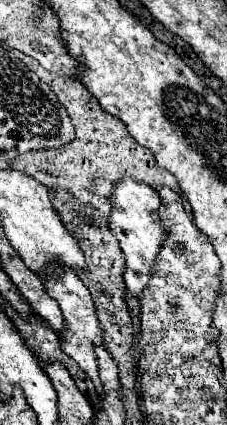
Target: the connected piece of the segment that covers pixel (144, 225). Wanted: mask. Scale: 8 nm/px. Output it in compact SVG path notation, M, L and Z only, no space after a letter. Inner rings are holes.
M125 179L123 183L117 185L117 189L111 197L111 203L113 203L113 209L111 209L109 229L119 239L123 255L127 259L125 285L131 293L135 293L135 297L141 297L151 279L151 269L161 251L161 243L165 243L165 239L167 239L167 231L161 227L163 223L157 217L157 213L161 209L161 199L159 199L157 191L147 187L145 183L137 183L135 179Z

